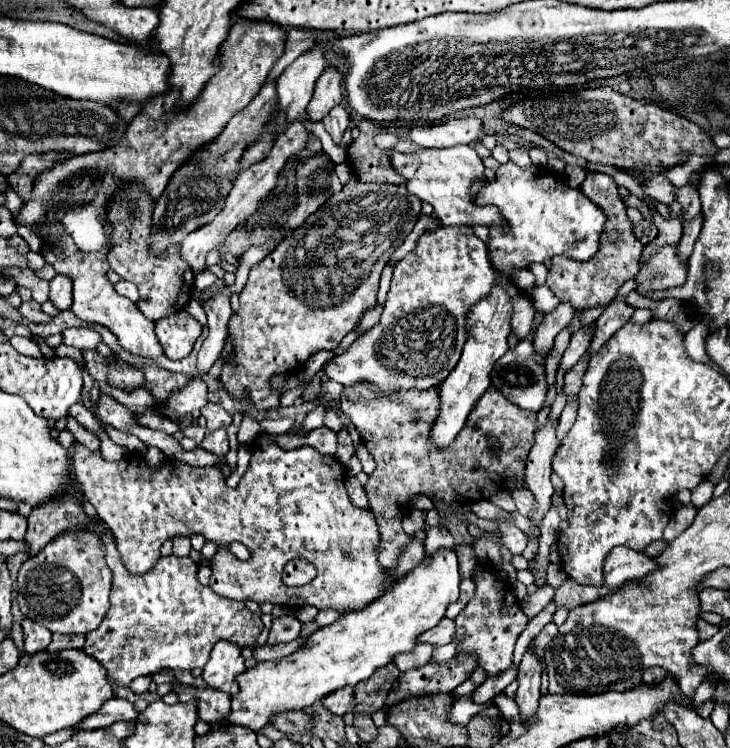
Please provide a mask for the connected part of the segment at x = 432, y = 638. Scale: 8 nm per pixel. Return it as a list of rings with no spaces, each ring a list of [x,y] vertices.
[[[442,619],[436,627],[424,631],[424,635],[420,635],[420,643],[432,643],[432,647],[442,647],[446,643],[450,643],[454,637],[454,621],[452,619]]]

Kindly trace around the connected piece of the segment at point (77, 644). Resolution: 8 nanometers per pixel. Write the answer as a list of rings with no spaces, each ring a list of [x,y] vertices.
[[[52,635],[52,643],[46,651],[62,651],[62,649],[82,649],[84,635]]]

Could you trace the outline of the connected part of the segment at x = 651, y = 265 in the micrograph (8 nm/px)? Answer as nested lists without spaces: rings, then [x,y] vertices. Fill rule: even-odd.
[[[666,245],[662,247],[652,259],[648,259],[646,265],[640,265],[638,273],[638,289],[666,289],[666,287],[676,287],[686,281],[686,265],[680,263],[676,257],[676,245]]]

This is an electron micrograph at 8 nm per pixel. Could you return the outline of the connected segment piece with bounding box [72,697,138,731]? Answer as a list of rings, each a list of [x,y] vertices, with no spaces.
[[[114,697],[114,699],[108,699],[108,703],[104,703],[104,707],[100,707],[100,711],[88,715],[88,719],[82,719],[76,727],[72,727],[72,731],[104,729],[116,721],[134,721],[136,717],[138,717],[138,713],[130,701]]]

